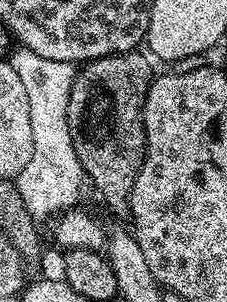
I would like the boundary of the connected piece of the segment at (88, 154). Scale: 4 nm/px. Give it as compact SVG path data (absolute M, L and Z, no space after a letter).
M132 51L129 53L115 53L112 57L98 57L95 61L86 62L76 72L73 83L69 87L69 107L67 108L67 118L69 119L69 139L73 139L73 151L77 151L77 159L81 163L84 174L95 184L97 192L103 196L103 201L107 204L107 209L117 216L126 218L131 212L131 192L133 183L137 179L139 169L143 165L143 154L147 148L147 140L143 137L143 101L147 97L147 88L151 86L153 72L151 73L152 62L146 56L142 57L142 52Z

